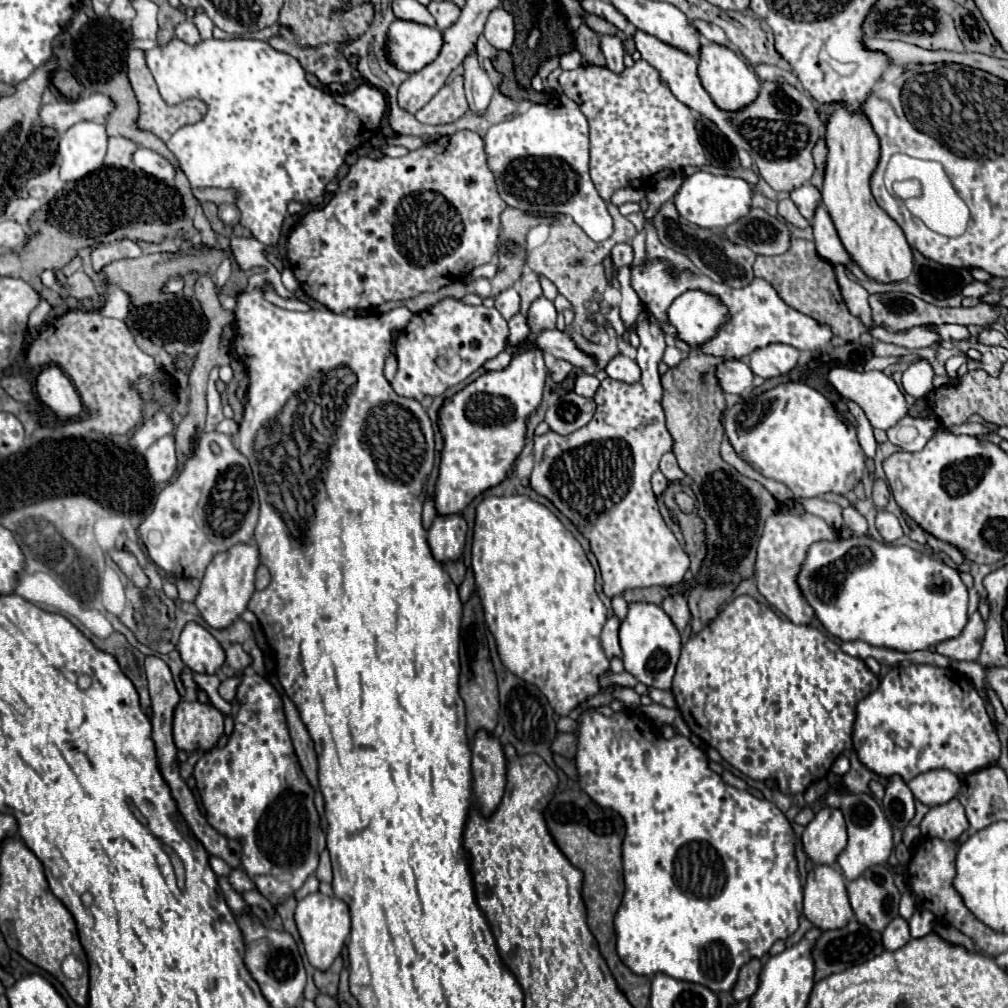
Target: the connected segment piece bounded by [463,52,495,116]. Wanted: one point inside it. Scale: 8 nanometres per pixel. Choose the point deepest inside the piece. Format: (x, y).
(478, 88)

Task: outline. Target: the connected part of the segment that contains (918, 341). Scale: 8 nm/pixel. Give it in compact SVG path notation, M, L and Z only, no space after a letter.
M873 328L871 330L871 336L875 340L881 340L881 342L889 342L889 344L895 344L895 346L903 346L903 348L911 348L911 350L917 350L917 348L925 348L925 346L933 346L935 342L939 342L939 336L931 330L925 330L925 328L909 328L909 330L903 330L903 332L887 332L885 328Z

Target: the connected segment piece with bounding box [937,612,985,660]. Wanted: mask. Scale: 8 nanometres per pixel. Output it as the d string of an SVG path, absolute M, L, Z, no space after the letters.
M973 612L963 632L957 638L943 640L943 644L937 644L937 652L953 660L977 660L983 636L985 636L985 622L979 612Z

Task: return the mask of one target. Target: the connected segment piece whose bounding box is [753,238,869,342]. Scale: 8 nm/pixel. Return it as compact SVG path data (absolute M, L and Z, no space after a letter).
M793 238L789 252L785 252L781 256L769 256L769 258L757 256L757 262L753 268L755 268L755 276L769 282L787 306L815 318L821 324L831 326L835 336L839 334L847 342L857 342L861 332L869 332L869 328L847 310L847 304L845 304L839 284L837 284L835 268L831 262L823 260L817 254L817 248L813 242Z

